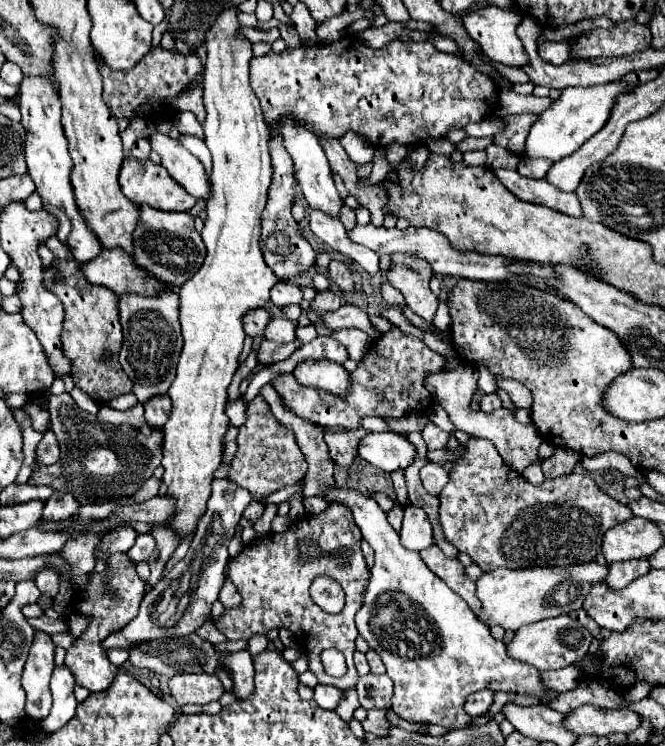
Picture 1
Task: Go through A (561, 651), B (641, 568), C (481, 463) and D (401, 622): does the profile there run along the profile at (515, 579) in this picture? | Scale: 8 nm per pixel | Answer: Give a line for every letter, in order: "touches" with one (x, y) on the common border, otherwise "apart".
A: touches (542, 619)
B: touches (607, 575)
C: touches (539, 565)
D: touches (482, 621)

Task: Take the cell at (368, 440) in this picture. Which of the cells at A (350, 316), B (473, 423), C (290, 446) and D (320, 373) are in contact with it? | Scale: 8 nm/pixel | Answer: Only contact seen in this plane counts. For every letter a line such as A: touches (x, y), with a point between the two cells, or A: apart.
A: apart
B: apart
C: apart
D: apart

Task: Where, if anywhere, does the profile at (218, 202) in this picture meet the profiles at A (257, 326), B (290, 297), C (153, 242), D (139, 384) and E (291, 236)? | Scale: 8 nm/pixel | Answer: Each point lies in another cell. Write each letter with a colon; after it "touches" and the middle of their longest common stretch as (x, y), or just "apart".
A: touches (245, 313)
B: touches (271, 289)
C: touches (200, 264)
D: touches (182, 340)
E: touches (262, 212)

